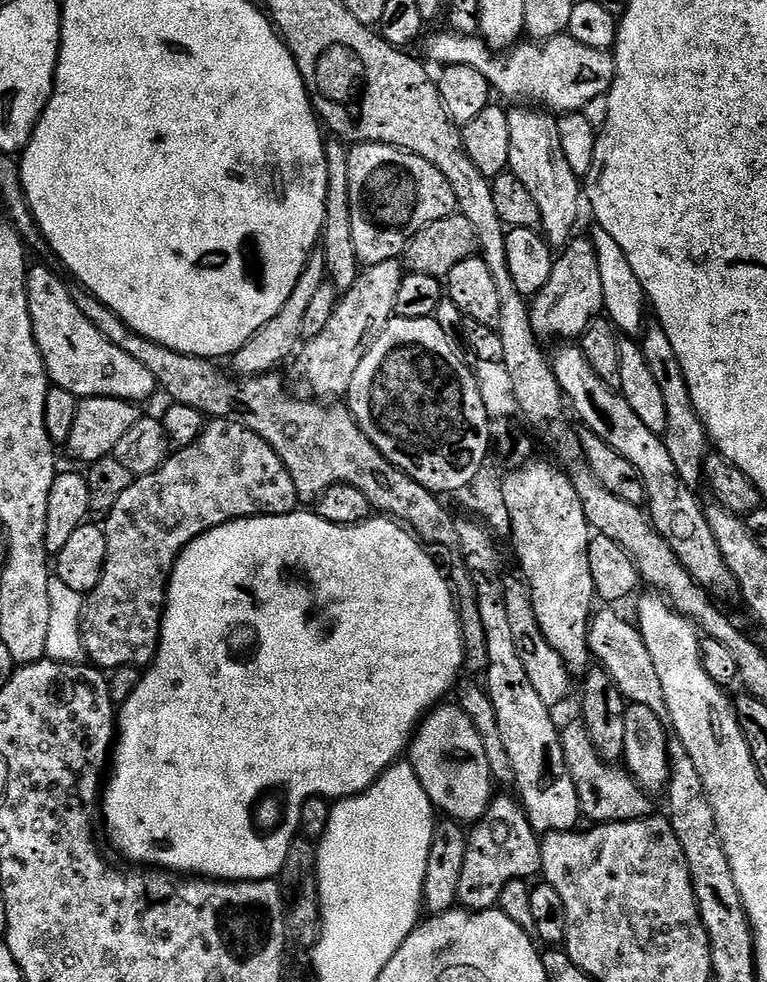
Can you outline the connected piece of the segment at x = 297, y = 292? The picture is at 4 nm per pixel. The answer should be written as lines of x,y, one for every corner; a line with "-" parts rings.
317,250
309,256
290,298
286,298
286,306
282,306
282,310
278,310
278,314
274,314
274,318
270,318
270,322
266,322
266,326
258,326
258,330
254,330
254,334
250,338
250,342
246,342
246,346
242,346
238,351
232,353
230,363
232,363
233,369
231,368
231,371
237,377
261,376
267,372
276,372
279,364
286,363
285,365
287,365
297,355
304,340
302,318
306,314
306,305
310,303
313,294
325,284
327,275
326,258
323,251

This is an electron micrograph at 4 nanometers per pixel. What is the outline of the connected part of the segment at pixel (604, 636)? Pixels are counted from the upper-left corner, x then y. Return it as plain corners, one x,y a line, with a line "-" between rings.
619,611
609,612
612,612
609,616
597,615
592,621
592,627
588,630
588,645
591,646
593,657
614,678
625,700
647,706
650,710
661,714
667,713
668,707
662,682
639,627
631,619
624,619

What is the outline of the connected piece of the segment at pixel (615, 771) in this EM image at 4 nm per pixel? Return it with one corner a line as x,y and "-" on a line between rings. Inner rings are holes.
576,718
568,725
563,725
560,741
566,754
566,766
570,766
570,774
578,790
578,802
585,821
617,824
627,820
642,820
646,816
653,815
653,797
642,791
636,779
628,773
627,767
613,766
600,757
583,719

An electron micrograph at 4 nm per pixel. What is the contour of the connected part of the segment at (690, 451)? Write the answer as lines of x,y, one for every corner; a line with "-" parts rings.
659,322
649,323
638,343
646,358
646,366
650,366
666,402
666,430
663,434
666,450
670,450
670,459
678,469
678,474
682,474
682,482
686,482
686,486
699,489
700,482
702,484
706,476
704,464
710,455
710,441
698,410
694,410
690,386
686,386
686,374
682,374
682,362
678,362
678,353
674,351
674,346
670,346
670,338
666,338
666,330

